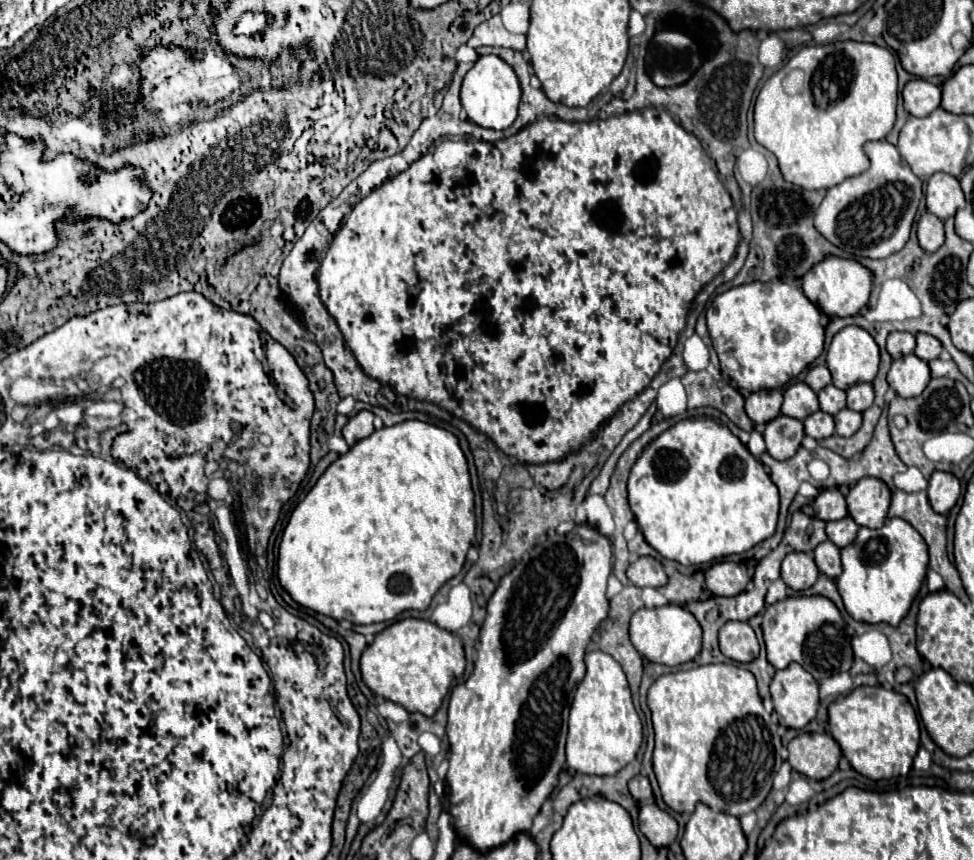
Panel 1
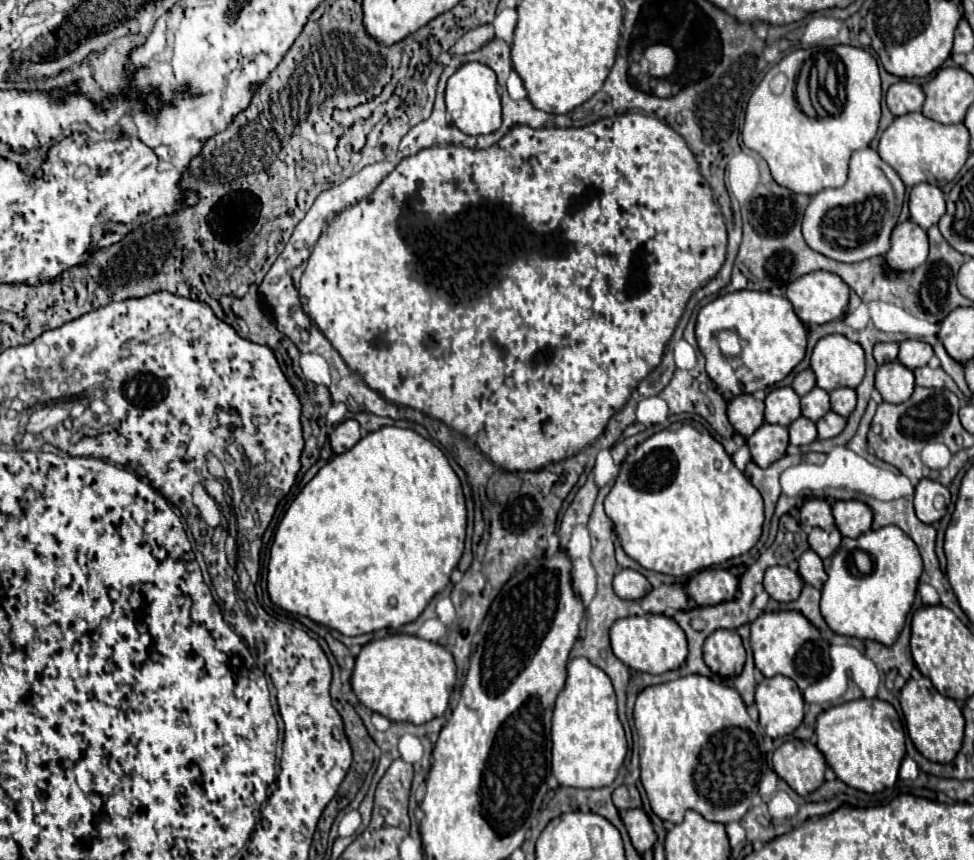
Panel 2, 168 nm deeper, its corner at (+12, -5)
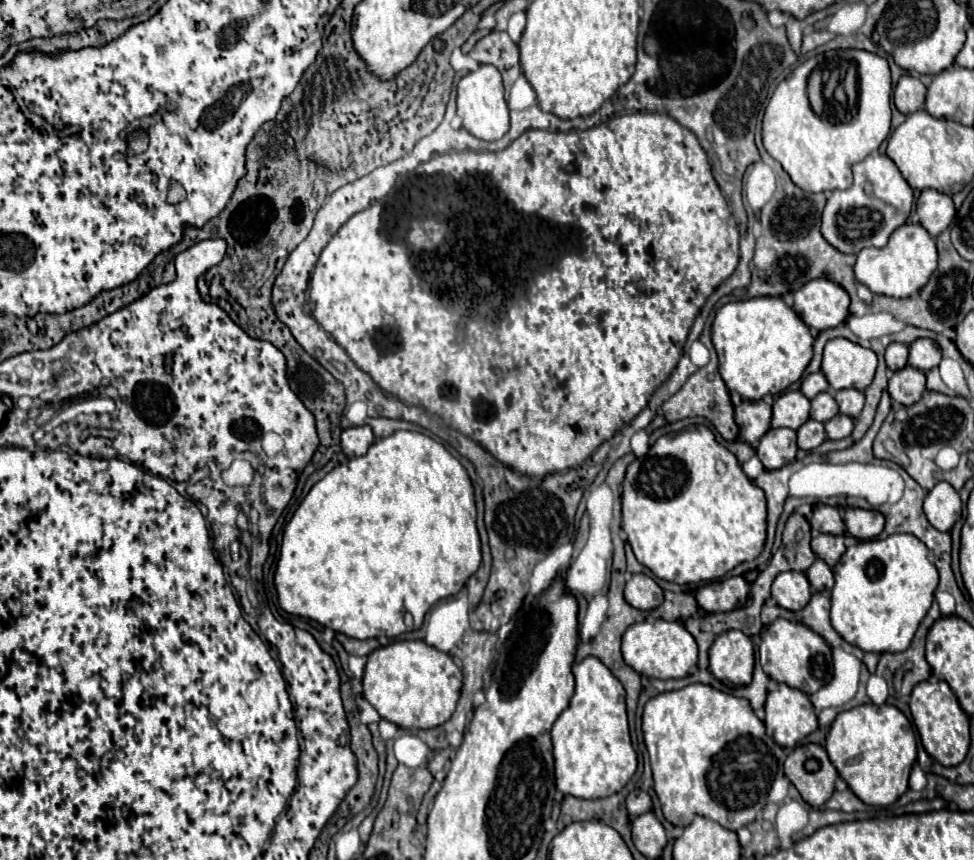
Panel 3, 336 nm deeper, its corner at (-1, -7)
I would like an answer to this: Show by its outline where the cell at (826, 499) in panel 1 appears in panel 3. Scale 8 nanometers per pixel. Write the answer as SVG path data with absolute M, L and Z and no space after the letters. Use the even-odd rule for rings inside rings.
M816 505L810 523L812 523L812 529L818 531L818 533L844 535L844 521L842 521L842 515L836 507Z

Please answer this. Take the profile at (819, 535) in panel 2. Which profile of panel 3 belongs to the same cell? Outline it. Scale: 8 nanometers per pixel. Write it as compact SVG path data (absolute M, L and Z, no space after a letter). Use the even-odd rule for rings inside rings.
M820 533L820 535L816 535L812 539L812 551L816 553L818 559L822 559L830 567L834 567L840 561L840 557L846 551L846 547L844 547L844 539L842 537Z

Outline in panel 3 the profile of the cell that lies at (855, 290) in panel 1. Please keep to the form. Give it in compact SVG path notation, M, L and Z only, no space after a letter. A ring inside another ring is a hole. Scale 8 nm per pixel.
M822 277L794 293L792 309L812 331L824 331L846 321L848 305L848 293L838 283Z

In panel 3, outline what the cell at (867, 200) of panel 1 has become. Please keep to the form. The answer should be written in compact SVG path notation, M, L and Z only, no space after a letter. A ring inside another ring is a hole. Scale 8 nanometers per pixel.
M878 151L852 167L854 183L850 189L836 189L826 201L822 213L822 235L842 253L860 253L864 247L884 247L894 229L906 223L914 193L898 167Z

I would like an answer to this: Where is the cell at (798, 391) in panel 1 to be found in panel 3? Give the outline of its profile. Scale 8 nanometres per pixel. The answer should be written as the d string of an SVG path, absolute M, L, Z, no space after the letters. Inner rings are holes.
M800 391L782 393L772 405L772 427L798 429L810 419L810 401Z

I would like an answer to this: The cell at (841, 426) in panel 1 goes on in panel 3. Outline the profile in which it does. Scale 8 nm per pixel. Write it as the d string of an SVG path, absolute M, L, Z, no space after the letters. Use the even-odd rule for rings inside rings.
M836 415L828 423L824 423L824 427L826 427L828 439L844 439L844 437L848 437L852 433L854 421L848 415Z

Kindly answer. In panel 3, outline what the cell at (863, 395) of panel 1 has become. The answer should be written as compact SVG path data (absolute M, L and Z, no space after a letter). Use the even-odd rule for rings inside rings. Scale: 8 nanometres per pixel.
M840 389L834 393L834 399L840 407L840 413L848 417L858 417L864 407L864 393L858 389Z

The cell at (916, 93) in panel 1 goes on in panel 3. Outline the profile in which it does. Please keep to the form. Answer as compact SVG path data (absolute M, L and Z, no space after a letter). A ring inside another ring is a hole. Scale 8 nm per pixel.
M902 75L894 89L894 105L900 113L910 115L924 105L926 87L916 75Z

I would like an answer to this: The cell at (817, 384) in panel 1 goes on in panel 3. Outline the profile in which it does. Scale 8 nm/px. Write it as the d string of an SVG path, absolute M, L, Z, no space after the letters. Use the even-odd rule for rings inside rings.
M818 371L818 373L810 373L804 381L802 381L802 389L800 389L808 399L814 399L818 393L830 391L826 377Z

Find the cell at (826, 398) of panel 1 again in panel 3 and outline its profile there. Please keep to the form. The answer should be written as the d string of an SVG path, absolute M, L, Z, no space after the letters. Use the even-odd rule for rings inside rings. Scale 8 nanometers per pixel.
M820 393L812 399L812 409L810 409L812 419L816 419L820 423L826 423L834 415L838 415L838 405L836 405L836 401L830 393Z

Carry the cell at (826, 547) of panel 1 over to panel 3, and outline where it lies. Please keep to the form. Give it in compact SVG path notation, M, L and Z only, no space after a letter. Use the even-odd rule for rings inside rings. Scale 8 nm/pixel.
M816 559L810 565L810 569L806 571L806 577L814 591L818 591L822 595L830 595L830 591L834 587L834 575L832 575L832 569L822 559Z

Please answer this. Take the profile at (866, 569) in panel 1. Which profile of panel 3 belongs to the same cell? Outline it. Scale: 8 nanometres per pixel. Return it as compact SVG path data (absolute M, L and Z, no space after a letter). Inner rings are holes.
M908 533L860 541L846 549L832 571L836 583L832 589L830 619L838 635L862 651L906 651L920 621L928 613L938 587L938 571L928 547Z

